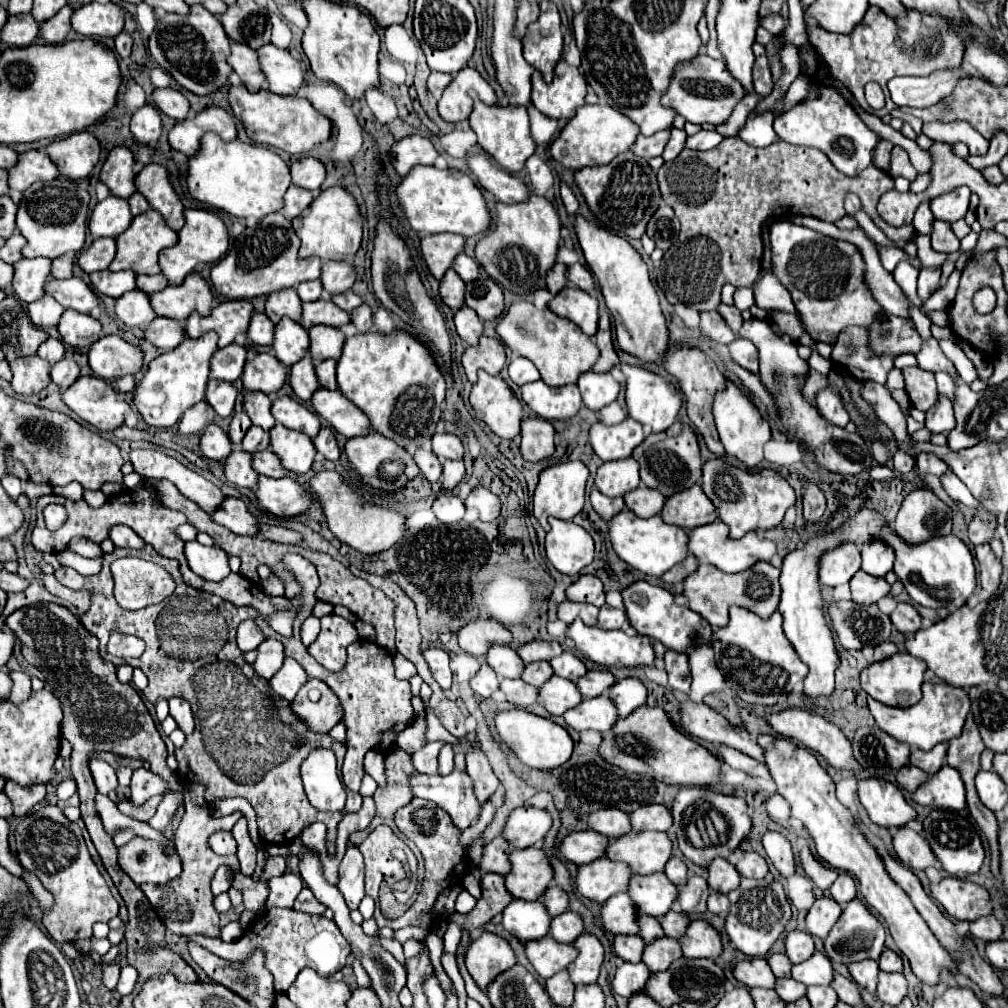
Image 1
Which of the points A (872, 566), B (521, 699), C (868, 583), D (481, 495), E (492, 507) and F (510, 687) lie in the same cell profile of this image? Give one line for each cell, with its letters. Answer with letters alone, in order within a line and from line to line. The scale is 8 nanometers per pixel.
A
B F
C
D E

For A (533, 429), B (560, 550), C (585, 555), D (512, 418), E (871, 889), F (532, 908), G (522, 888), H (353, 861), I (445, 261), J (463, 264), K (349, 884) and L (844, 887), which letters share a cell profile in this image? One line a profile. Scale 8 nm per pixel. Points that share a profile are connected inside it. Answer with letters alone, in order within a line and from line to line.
A
B C
D
E
F
G
H K
I
J
L

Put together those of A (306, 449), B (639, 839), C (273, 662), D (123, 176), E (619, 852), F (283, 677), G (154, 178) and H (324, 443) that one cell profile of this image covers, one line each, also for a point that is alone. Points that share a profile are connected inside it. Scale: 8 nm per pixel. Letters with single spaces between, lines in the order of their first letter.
A
B E
C
D
F
G
H

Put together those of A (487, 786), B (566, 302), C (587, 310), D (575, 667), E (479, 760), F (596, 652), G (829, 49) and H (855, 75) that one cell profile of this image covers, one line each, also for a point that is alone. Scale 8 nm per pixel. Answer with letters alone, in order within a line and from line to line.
A E
B C
D
F
G H

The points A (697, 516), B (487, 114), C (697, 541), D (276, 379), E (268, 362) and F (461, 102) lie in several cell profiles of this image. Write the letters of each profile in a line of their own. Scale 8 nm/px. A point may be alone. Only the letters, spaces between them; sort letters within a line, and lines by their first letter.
A
B
C
D E
F

